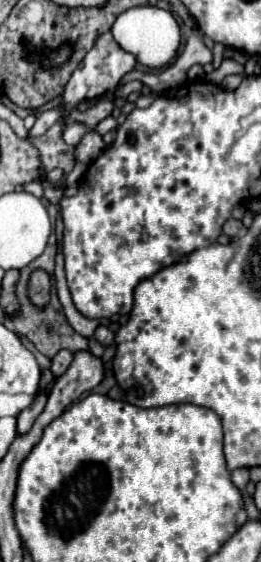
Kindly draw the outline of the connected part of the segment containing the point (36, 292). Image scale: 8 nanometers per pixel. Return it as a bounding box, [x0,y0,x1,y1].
[27,269,51,307]

